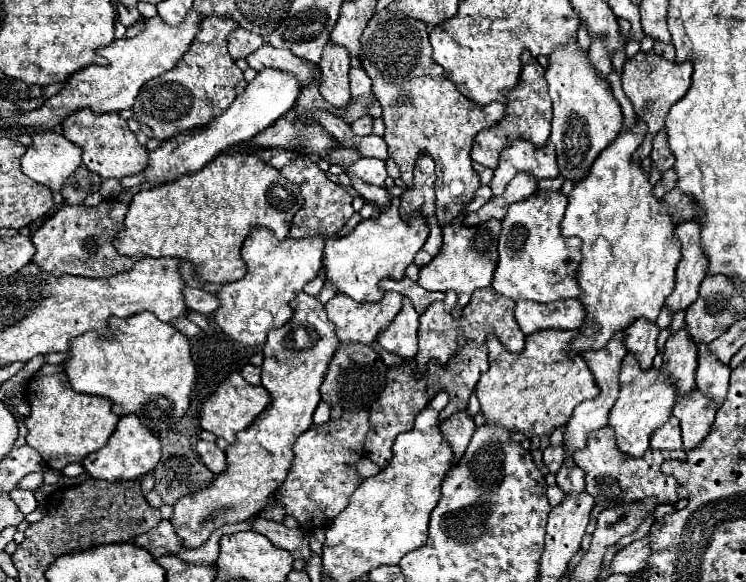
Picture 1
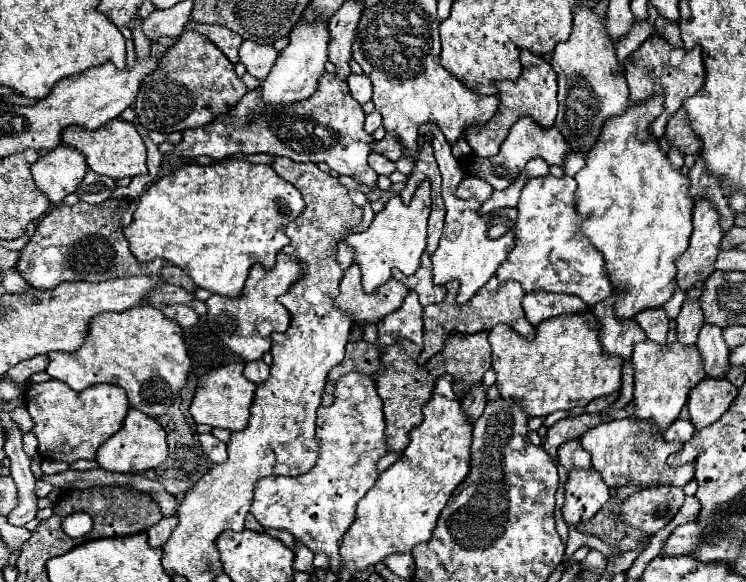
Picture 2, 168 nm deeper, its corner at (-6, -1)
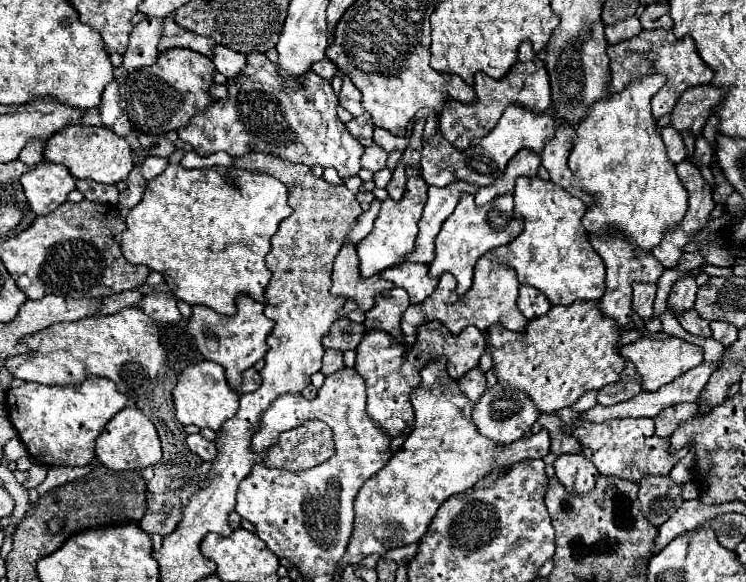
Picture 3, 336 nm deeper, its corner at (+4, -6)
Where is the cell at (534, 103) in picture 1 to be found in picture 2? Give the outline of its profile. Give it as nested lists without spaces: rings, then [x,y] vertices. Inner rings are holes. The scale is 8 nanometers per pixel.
[[[528,50],[520,52],[520,62],[522,62],[522,74],[516,82],[510,82],[510,80],[496,82],[496,86],[500,90],[498,112],[484,126],[474,126],[474,128],[466,130],[466,142],[470,144],[472,152],[480,158],[492,158],[500,150],[500,144],[506,140],[506,136],[508,136],[506,132],[510,132],[510,128],[524,116],[536,120],[538,126],[544,126],[544,128],[554,126],[558,102],[556,102],[556,74],[554,74],[552,66],[544,58],[534,56]]]

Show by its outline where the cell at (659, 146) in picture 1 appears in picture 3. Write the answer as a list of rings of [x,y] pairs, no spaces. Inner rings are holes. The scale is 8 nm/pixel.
[[[714,85],[686,89],[672,111],[670,125],[674,125],[678,131],[692,131],[694,135],[700,135],[712,109],[718,107],[724,97],[726,89]]]

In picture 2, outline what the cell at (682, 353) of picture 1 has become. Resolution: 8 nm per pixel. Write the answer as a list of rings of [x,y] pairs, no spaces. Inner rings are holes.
[[[698,300],[692,302],[684,302],[682,310],[676,318],[676,334],[678,334],[678,342],[684,346],[694,346],[698,340],[698,332],[704,324],[702,320],[702,308],[698,304]]]

